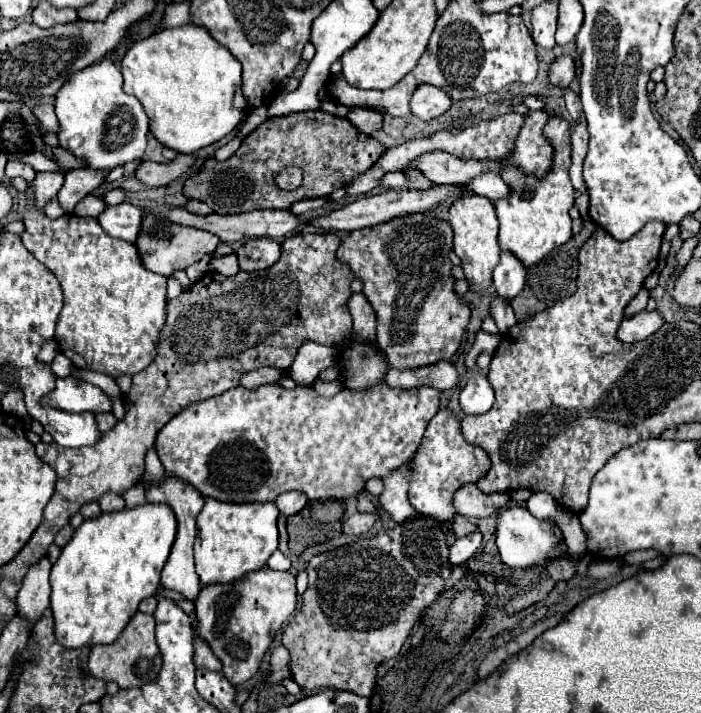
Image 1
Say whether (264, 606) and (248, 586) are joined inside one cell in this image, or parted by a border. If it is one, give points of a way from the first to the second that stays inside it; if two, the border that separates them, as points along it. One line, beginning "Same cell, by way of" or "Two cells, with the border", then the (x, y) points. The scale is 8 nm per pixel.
Same cell, by way of (263, 598)

